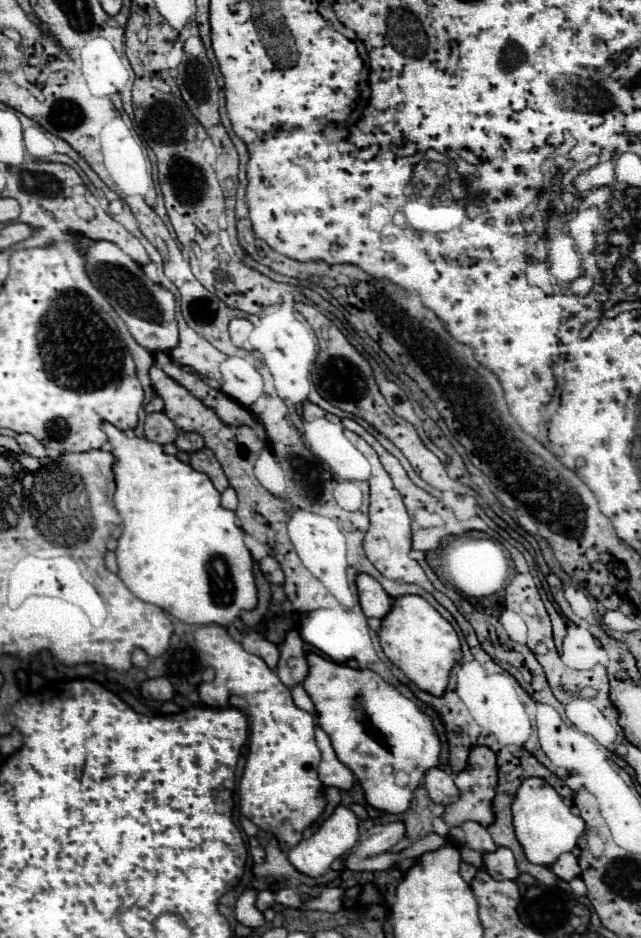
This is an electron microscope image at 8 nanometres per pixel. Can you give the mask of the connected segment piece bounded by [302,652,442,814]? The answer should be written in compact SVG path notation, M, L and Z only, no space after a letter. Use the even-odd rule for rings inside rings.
M308 652L306 660L308 676L302 686L314 702L316 724L330 736L338 760L358 778L364 798L372 808L388 814L404 814L424 774L430 768L442 768L442 744L432 718L374 670L336 664L316 652ZM398 772L410 776L406 786L396 784Z

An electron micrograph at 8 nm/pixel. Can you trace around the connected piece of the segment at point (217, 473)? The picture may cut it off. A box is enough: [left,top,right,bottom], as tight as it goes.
[190,448,228,492]

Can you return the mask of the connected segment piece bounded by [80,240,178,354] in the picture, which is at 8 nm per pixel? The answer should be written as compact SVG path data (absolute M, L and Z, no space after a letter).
M82 240L80 250L86 254L86 270L96 288L106 296L112 308L126 322L134 340L148 352L172 352L178 346L178 324L174 318L174 294L152 282L144 270L112 242Z

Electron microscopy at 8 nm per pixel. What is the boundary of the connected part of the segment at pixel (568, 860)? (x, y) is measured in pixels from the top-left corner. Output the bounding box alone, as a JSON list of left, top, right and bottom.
[550,852,580,882]

